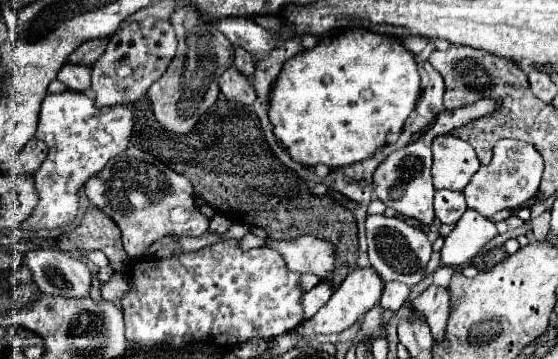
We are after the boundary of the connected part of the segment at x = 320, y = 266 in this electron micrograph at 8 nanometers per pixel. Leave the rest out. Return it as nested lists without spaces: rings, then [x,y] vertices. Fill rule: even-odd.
[[[253,227],[253,233],[264,239],[267,247],[275,249],[285,259],[287,269],[299,275],[313,273],[317,277],[325,277],[335,267],[335,249],[329,241],[321,241],[309,235],[293,241],[275,241],[269,239],[261,227]]]

